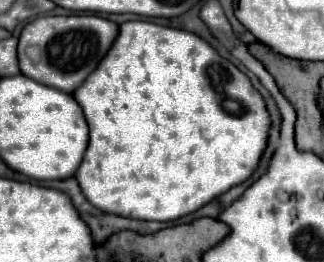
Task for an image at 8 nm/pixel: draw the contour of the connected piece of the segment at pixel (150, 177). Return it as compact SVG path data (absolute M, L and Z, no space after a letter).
M126 21L126 23L122 23L118 27L118 37L114 39L110 51L98 63L94 73L90 73L90 77L86 77L86 81L78 89L74 89L72 97L82 107L88 129L90 129L88 149L86 149L84 159L82 159L74 177L76 177L84 197L94 207L98 207L100 211L106 211L106 213L120 215L120 217L146 219L146 221L174 221L182 215L188 215L196 209L200 209L202 205L206 205L208 201L212 201L214 197L218 197L220 193L228 191L230 187L246 181L254 173L256 163L258 163L262 151L266 149L270 115L266 111L266 105L264 105L264 99L260 97L260 93L252 87L250 79L238 67L234 67L228 59L220 57L204 39L200 39L198 35L184 31L184 29L162 27L162 25L156 25L150 21Z

